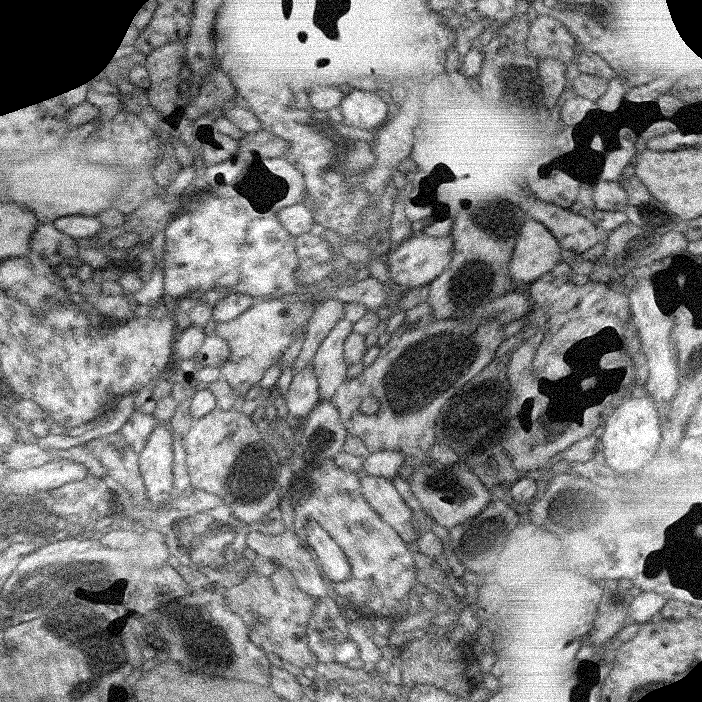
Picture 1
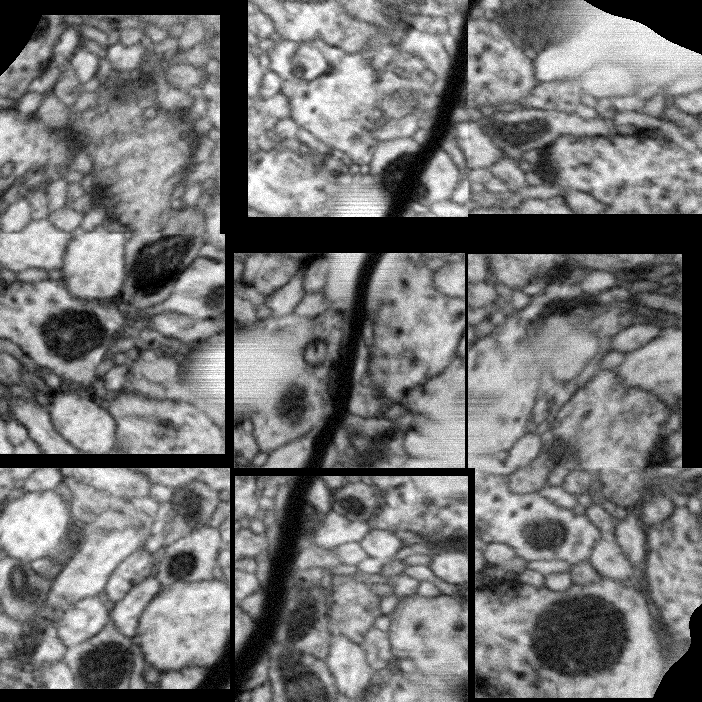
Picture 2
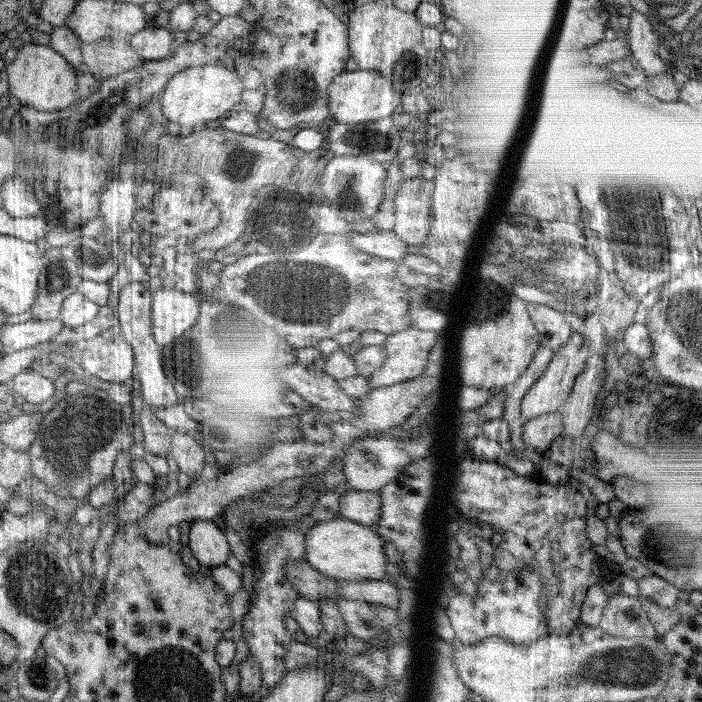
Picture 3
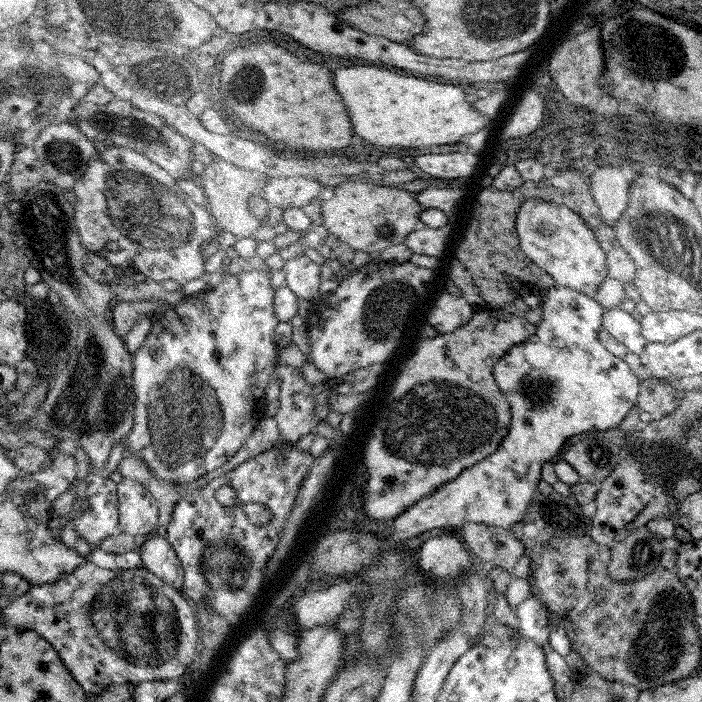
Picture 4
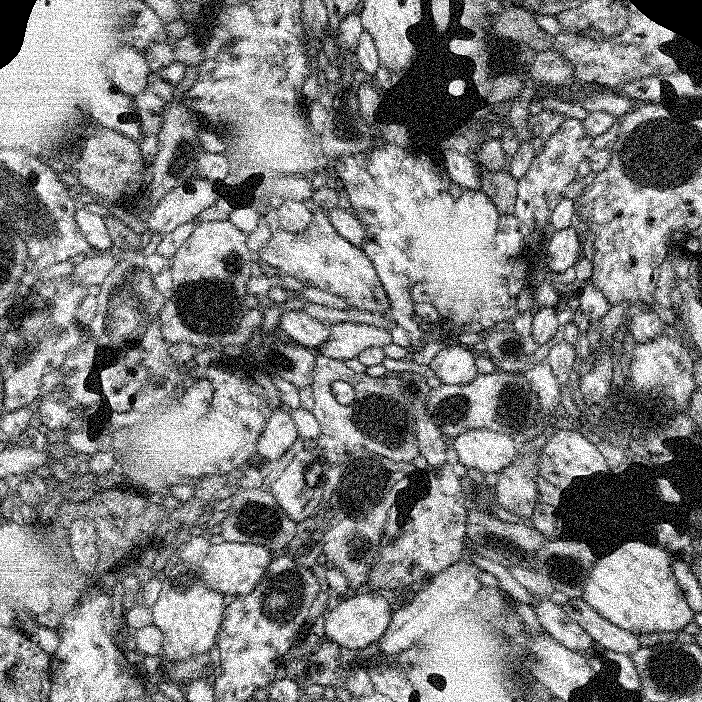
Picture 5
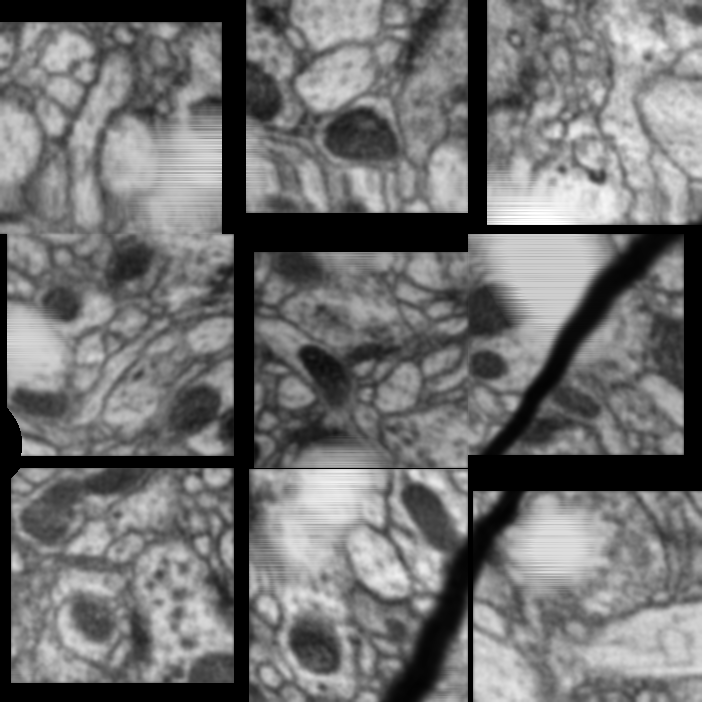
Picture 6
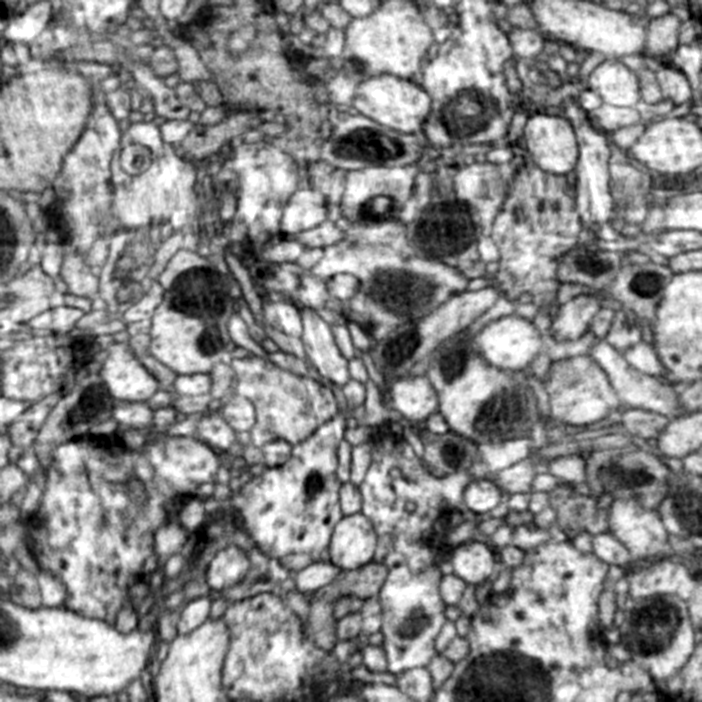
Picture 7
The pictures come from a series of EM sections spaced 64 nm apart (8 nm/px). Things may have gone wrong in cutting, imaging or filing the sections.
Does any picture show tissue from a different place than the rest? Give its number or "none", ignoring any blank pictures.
4

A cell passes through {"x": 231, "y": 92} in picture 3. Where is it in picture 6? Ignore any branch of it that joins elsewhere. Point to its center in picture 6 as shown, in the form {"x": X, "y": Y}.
{"x": 130, "y": 160}

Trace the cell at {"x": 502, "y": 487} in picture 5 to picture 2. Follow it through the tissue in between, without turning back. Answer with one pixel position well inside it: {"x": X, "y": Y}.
{"x": 246, "y": 543}

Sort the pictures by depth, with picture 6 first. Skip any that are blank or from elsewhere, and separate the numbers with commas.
6, 2, 7, 5, 1, 3

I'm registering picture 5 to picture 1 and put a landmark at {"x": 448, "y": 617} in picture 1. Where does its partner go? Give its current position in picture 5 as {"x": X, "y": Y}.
{"x": 174, "y": 516}

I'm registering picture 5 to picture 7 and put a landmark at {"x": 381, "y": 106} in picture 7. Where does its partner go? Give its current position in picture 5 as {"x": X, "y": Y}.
{"x": 227, "y": 558}

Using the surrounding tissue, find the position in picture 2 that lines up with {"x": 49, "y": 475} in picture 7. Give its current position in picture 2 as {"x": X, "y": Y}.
{"x": 593, "y": 137}

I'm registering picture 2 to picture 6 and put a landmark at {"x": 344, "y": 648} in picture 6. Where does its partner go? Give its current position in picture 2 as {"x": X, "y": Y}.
{"x": 550, "y": 511}

